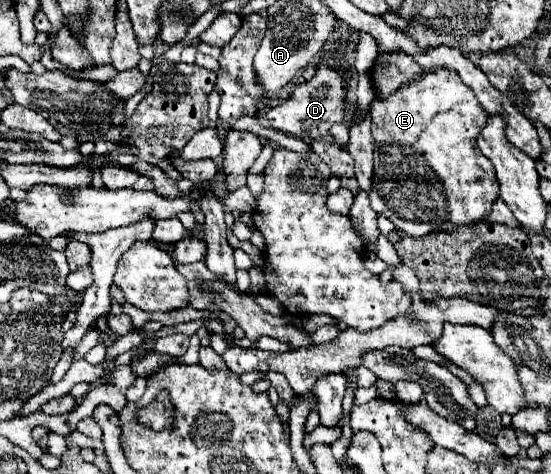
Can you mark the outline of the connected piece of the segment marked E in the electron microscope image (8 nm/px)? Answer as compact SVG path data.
M432 70L402 90L386 98L376 98L370 104L370 114L376 146L386 144L386 160L376 160L370 204L386 202L386 218L394 222L396 230L402 230L412 238L422 238L430 232L452 232L458 226L472 226L474 222L488 220L490 208L500 194L494 166L476 144L480 126L486 126L488 114L476 100L474 90L466 86L454 70Z

